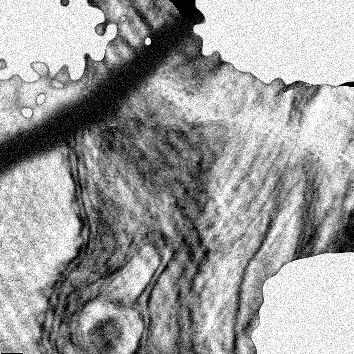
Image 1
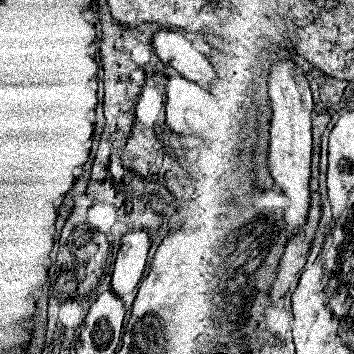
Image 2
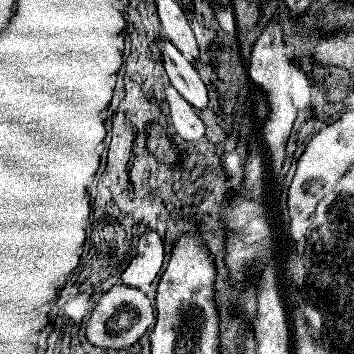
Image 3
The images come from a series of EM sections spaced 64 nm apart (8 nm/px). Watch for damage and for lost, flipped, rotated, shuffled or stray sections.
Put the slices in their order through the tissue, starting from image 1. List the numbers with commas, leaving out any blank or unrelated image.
1, 3, 2

